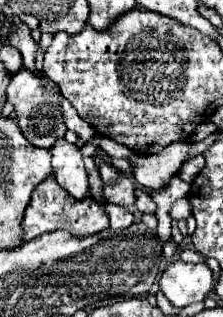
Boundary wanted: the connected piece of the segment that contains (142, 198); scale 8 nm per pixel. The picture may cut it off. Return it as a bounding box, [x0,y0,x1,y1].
[136,188,156,212]

